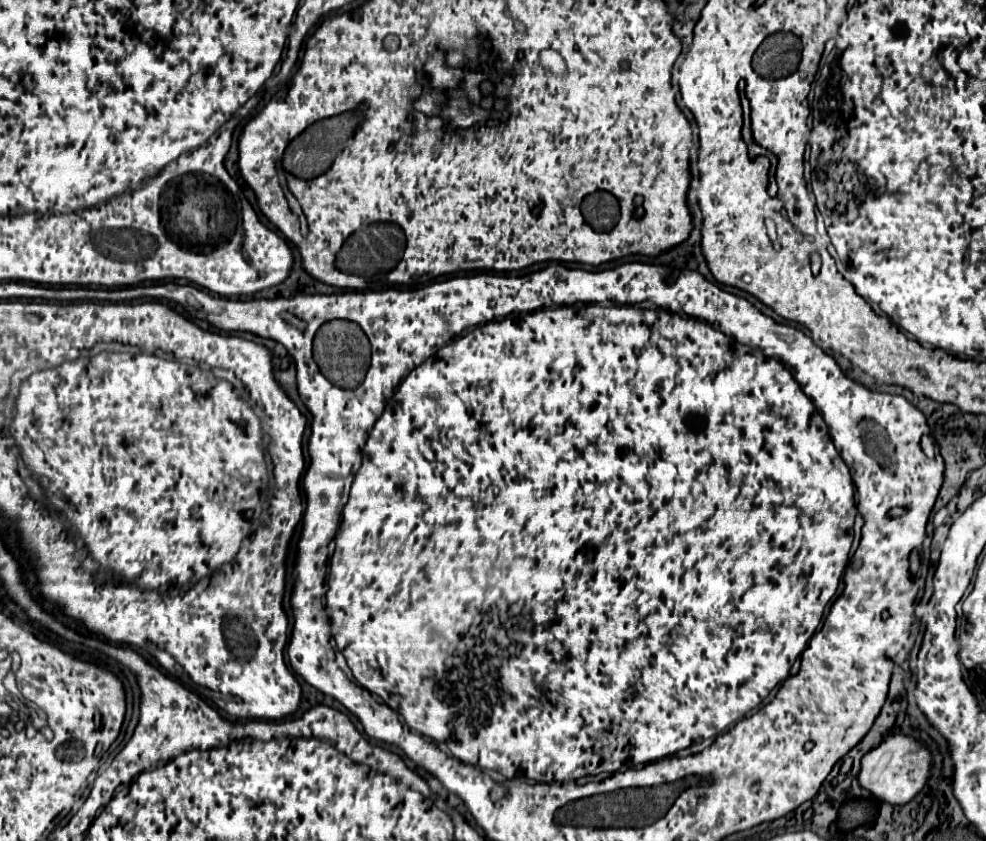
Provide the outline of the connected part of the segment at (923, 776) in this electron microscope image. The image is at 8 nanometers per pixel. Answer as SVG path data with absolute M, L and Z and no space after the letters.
M894 733L862 757L858 783L862 789L870 791L878 801L890 805L906 805L924 789L930 773L932 773L930 749L910 735Z

